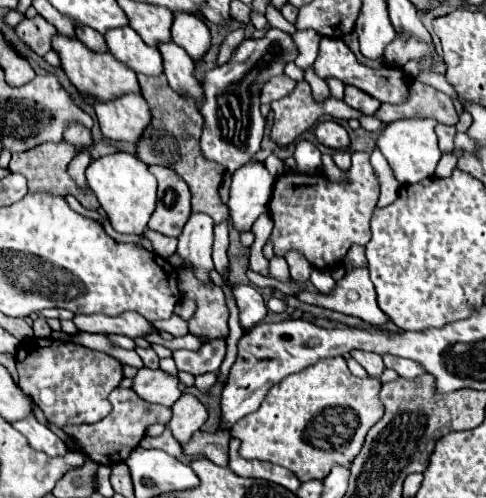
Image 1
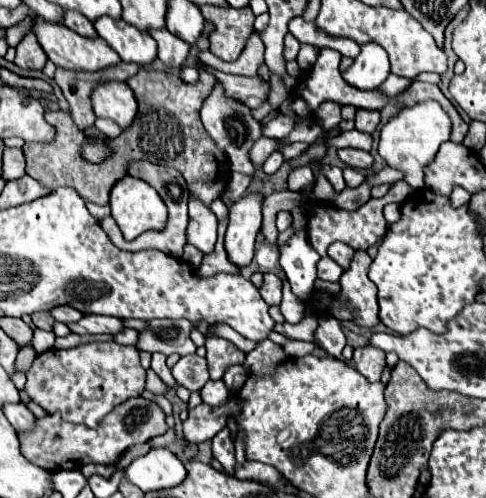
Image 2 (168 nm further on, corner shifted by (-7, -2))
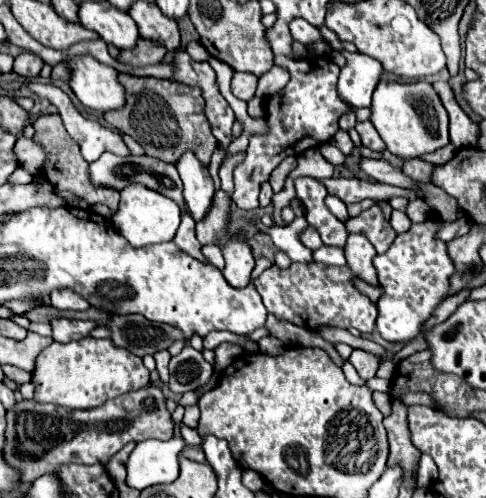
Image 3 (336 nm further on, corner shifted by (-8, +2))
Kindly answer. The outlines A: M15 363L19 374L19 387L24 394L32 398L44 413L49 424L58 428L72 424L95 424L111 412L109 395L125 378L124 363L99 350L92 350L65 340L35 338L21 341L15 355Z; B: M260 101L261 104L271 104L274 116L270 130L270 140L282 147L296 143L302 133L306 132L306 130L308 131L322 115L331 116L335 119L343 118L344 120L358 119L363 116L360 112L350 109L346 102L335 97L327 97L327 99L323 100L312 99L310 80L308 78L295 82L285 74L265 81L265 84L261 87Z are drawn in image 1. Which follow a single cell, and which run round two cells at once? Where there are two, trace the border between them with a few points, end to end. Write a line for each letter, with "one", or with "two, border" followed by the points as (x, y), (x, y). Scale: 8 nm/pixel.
A: one
B: two, border (296, 82), (295, 86), (286, 95), (270, 103)

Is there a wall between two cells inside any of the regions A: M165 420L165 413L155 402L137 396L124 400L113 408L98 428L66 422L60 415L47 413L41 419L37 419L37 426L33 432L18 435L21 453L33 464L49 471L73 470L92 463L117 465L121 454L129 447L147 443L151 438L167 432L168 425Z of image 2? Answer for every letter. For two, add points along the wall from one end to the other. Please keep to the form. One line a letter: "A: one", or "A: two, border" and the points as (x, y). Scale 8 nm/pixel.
A: one

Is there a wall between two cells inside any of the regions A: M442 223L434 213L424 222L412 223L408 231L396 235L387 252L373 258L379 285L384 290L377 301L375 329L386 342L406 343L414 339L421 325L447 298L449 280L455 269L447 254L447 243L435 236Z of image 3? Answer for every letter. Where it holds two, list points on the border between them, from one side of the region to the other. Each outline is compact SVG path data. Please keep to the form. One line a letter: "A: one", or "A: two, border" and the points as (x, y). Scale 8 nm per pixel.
A: one

